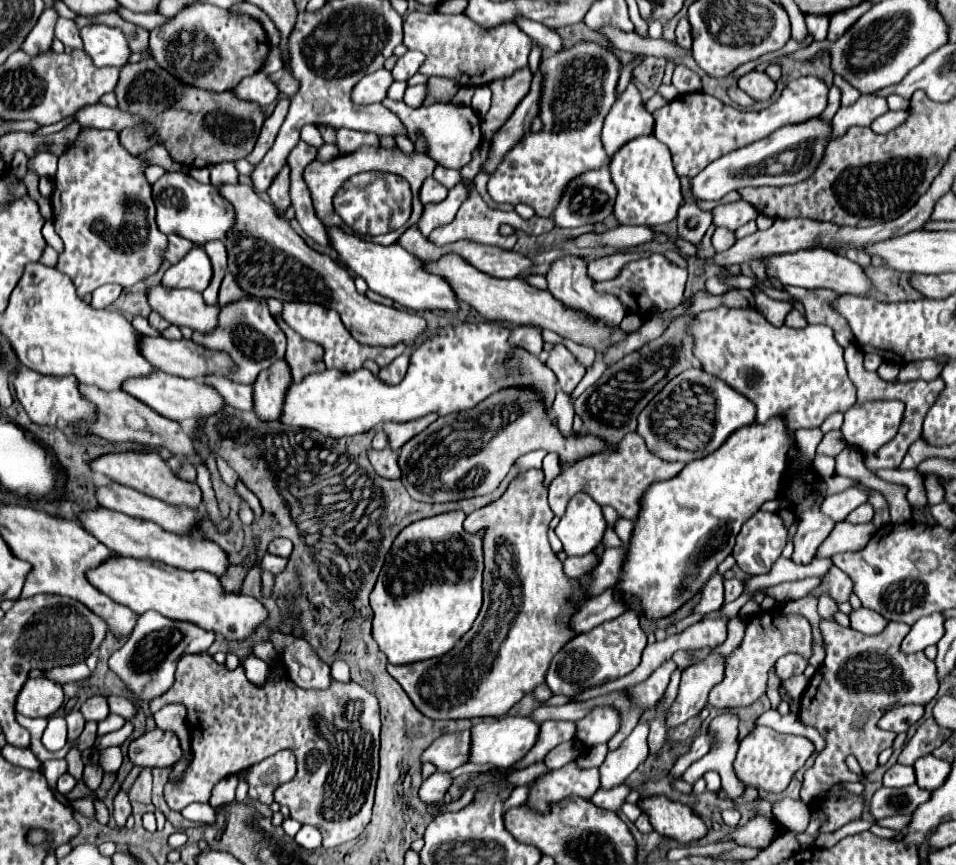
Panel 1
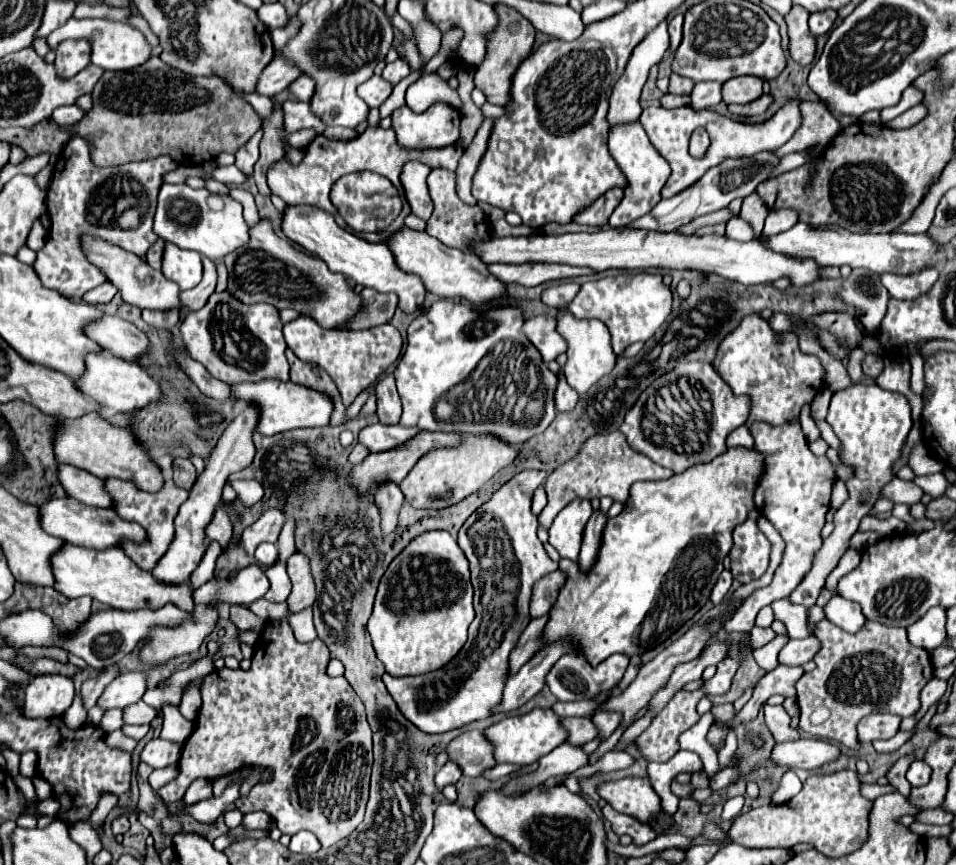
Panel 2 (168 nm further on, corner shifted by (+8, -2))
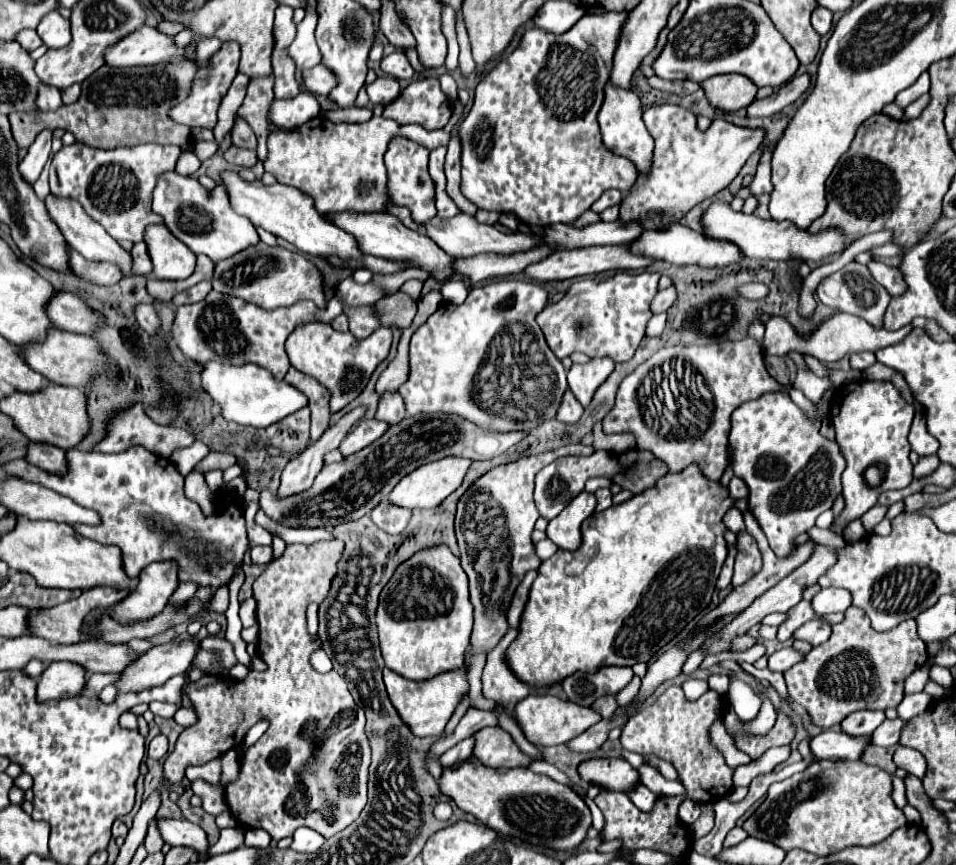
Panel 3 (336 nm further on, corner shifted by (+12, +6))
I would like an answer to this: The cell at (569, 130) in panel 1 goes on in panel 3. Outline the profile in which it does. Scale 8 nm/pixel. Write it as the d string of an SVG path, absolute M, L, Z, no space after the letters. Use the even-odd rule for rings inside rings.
M606 11L606 13L600 13L600 15L584 15L584 17L580 17L580 21L570 31L566 31L562 35L554 35L554 33L548 33L544 29L534 27L534 29L528 29L524 33L516 51L498 59L494 69L490 73L486 73L482 77L482 81L478 83L476 93L474 93L474 105L472 105L470 113L464 117L464 121L460 123L460 129L458 129L460 139L462 139L462 193L464 193L464 197L474 201L480 209L500 211L500 213L502 211L512 211L524 223L534 223L534 225L546 227L546 225L554 225L554 223L572 223L586 209L590 209L590 205L606 189L614 187L614 189L620 189L622 193L628 193L628 189L632 189L632 185L636 183L636 177L638 177L638 171L636 171L634 163L626 157L614 155L610 149L604 147L602 137L600 137L598 119L596 119L596 115L600 111L600 105L604 101L604 87L610 81L612 57L614 57L616 45L620 41L620 25L624 25L626 19L628 19L628 11L624 11L624 13Z

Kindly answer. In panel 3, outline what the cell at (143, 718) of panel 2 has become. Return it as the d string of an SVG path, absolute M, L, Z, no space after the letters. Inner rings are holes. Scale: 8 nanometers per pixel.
M150 703L148 709L154 713L154 715L160 715L160 717L172 717L178 709L176 705L170 705L170 703Z

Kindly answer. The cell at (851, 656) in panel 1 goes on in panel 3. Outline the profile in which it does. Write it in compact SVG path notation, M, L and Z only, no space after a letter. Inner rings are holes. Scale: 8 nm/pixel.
M848 607L844 621L832 625L830 639L814 647L804 661L788 669L784 679L792 701L808 711L814 725L828 729L840 725L844 717L860 709L884 711L898 707L904 697L906 677L926 661L926 643L918 637L914 619L902 621L896 629L876 633L862 609Z

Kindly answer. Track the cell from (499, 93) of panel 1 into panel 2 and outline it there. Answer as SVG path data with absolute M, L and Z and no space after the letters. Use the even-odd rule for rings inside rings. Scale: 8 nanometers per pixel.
M496 3L494 9L496 9L496 15L498 15L498 25L492 33L488 33L486 57L476 69L474 83L486 95L488 103L506 105L510 83L512 83L512 73L518 69L520 61L524 61L524 57L530 55L536 31L532 29L532 25L524 17L520 17L520 13L516 13L516 9L512 9L508 5L500 5L500 3Z

